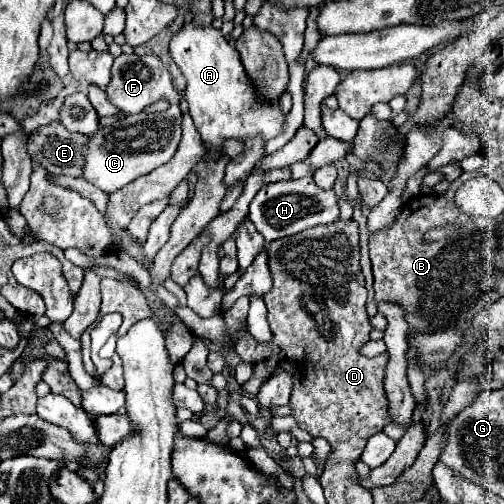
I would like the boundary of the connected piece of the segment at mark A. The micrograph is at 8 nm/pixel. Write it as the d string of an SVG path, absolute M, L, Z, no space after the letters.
M185 22L181 30L173 34L169 50L173 62L187 80L185 96L189 102L189 114L207 148L205 160L211 158L209 152L221 152L225 138L245 140L249 136L261 134L265 140L271 140L281 134L285 114L281 112L279 104L265 104L257 100L253 86L245 78L235 46L227 42L219 28L211 24L197 26L195 22Z

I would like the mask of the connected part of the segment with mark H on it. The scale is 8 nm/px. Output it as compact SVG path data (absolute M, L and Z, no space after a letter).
M305 176L289 182L275 182L273 186L263 186L257 196L249 204L249 220L255 224L257 232L265 238L265 242L273 242L277 238L293 236L301 230L307 230L317 224L329 224L339 218L335 190L323 190L315 184L313 176Z

